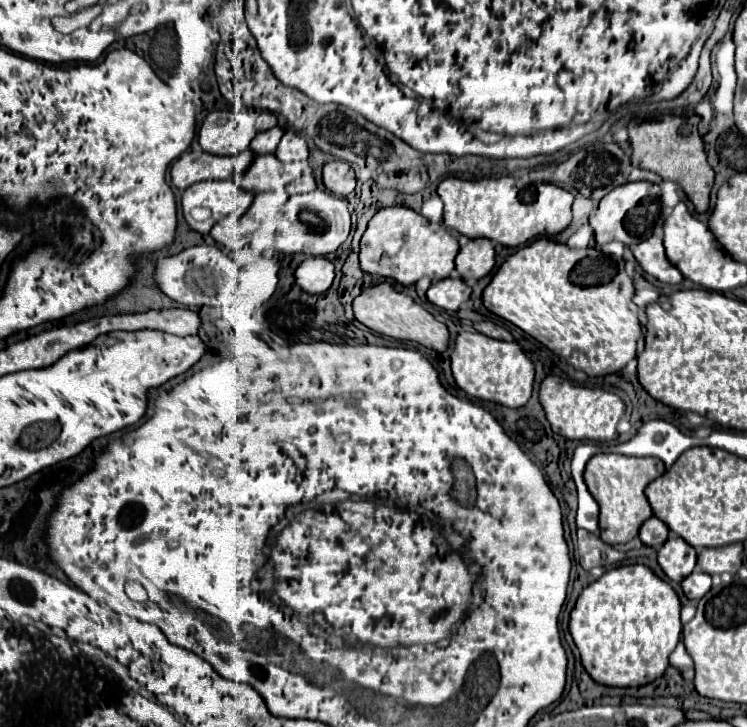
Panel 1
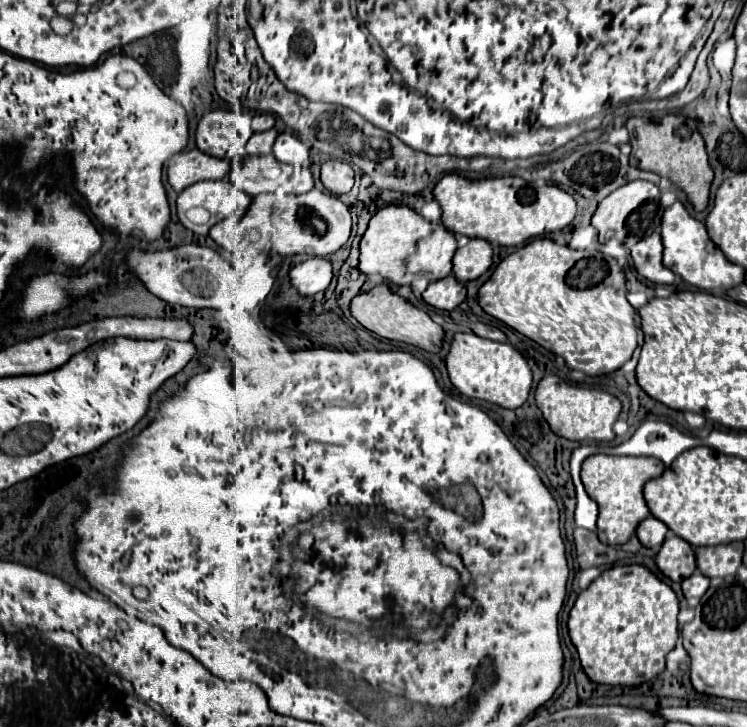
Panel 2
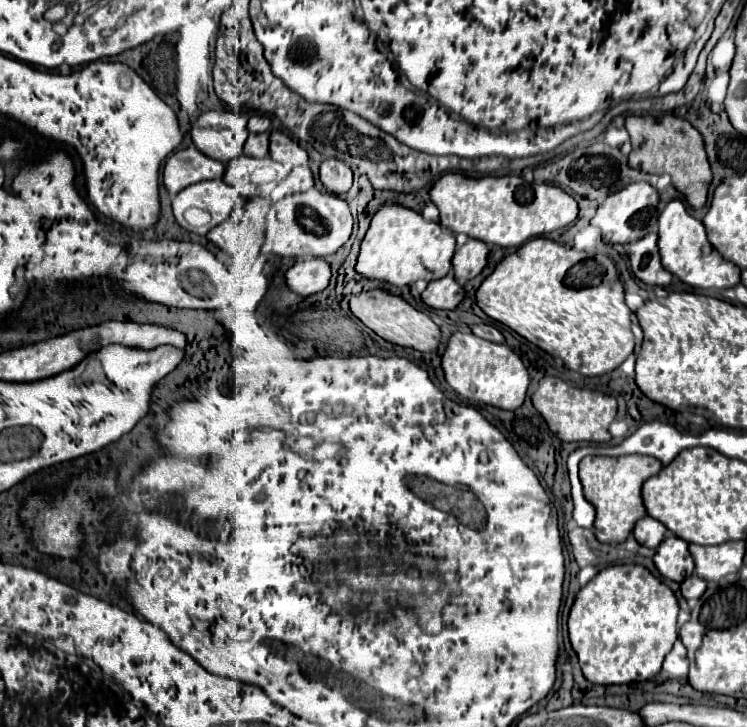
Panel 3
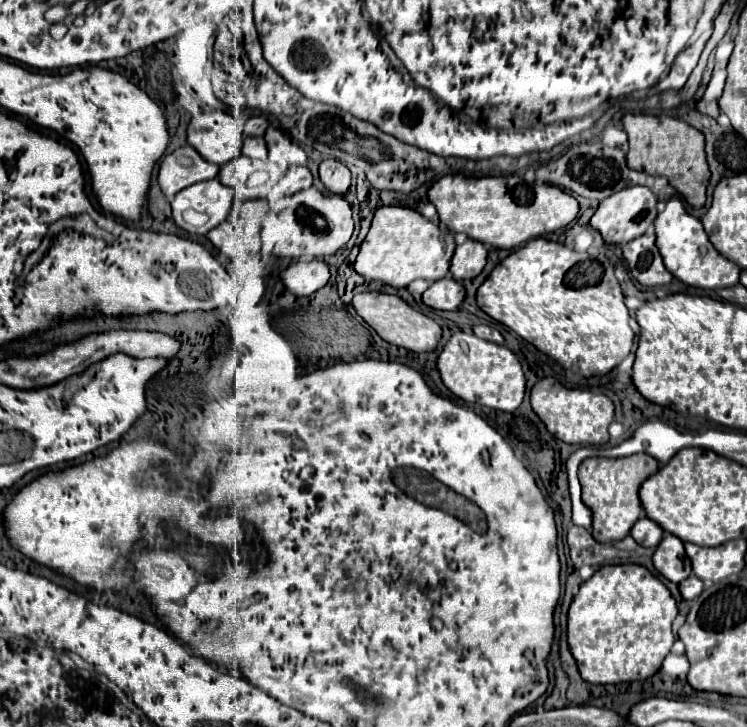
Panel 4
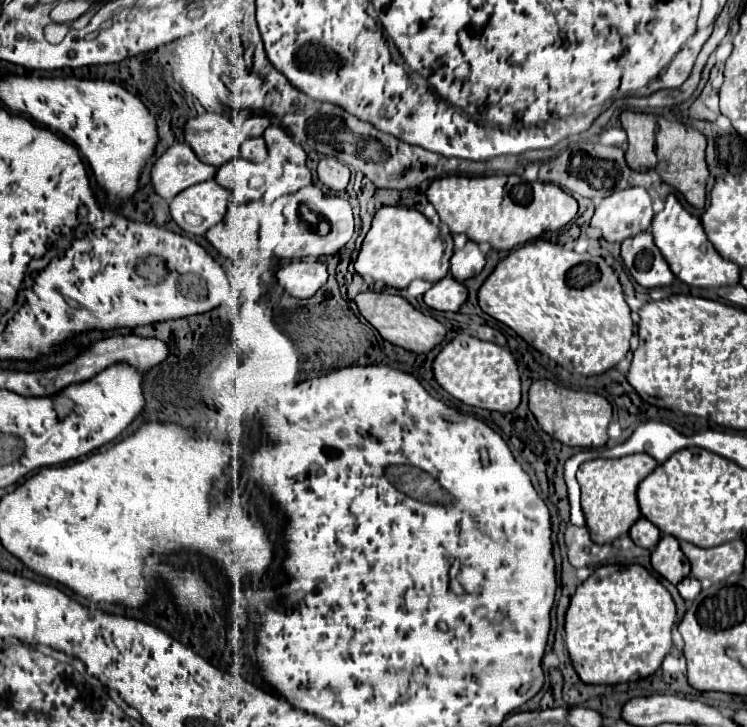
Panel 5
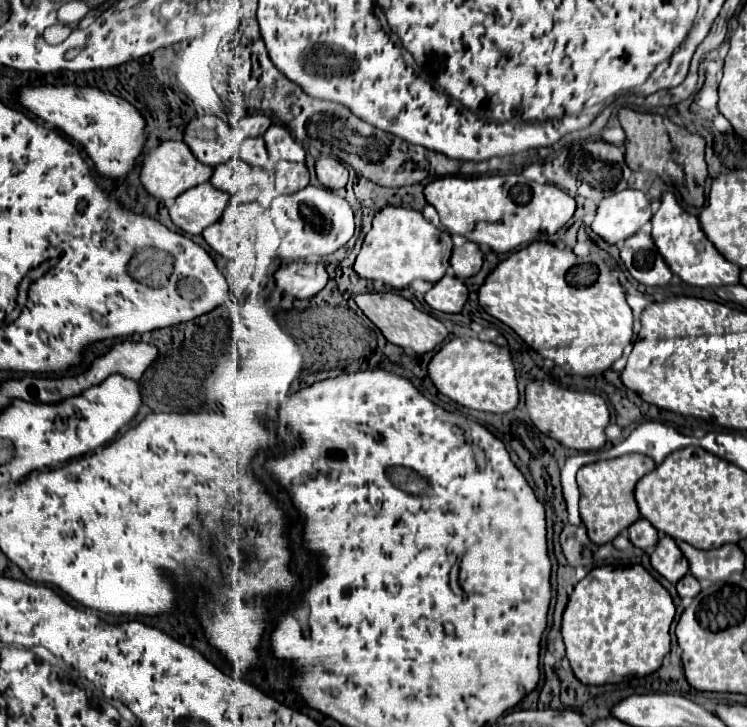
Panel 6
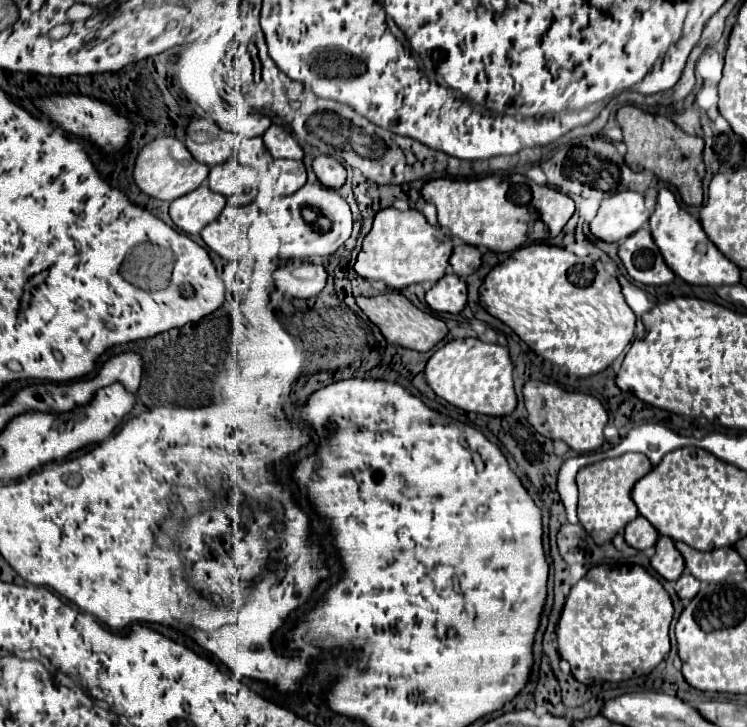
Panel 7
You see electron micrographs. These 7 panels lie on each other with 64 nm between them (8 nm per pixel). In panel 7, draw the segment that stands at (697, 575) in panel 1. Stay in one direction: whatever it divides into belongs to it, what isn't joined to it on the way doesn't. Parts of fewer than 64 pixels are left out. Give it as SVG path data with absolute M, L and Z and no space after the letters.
M682 574L680 578L678 578L678 582L676 582L676 594L684 600L684 598L694 598L696 594L698 594L698 590L700 590L700 582L692 576L692 574Z

